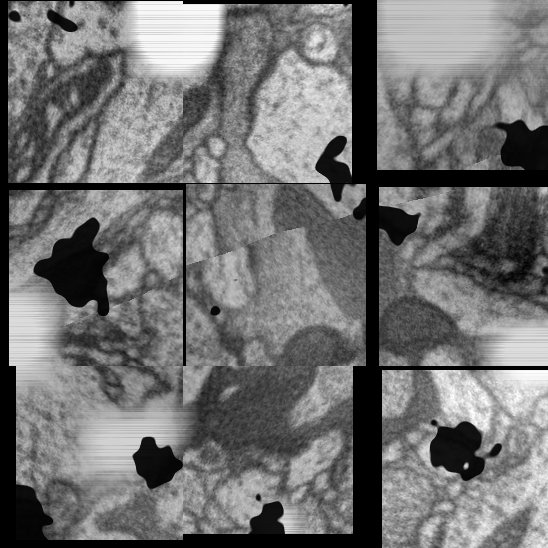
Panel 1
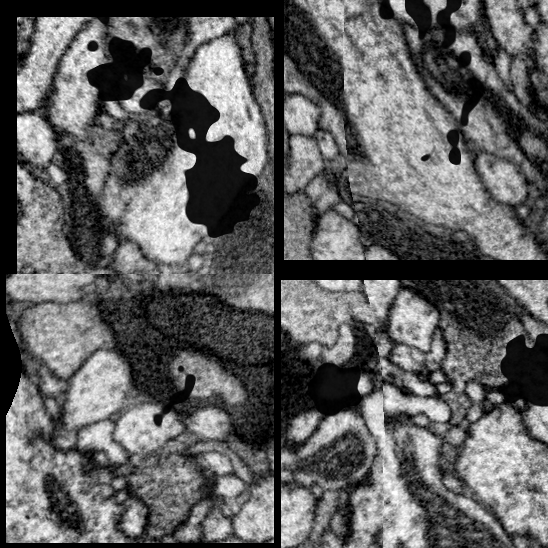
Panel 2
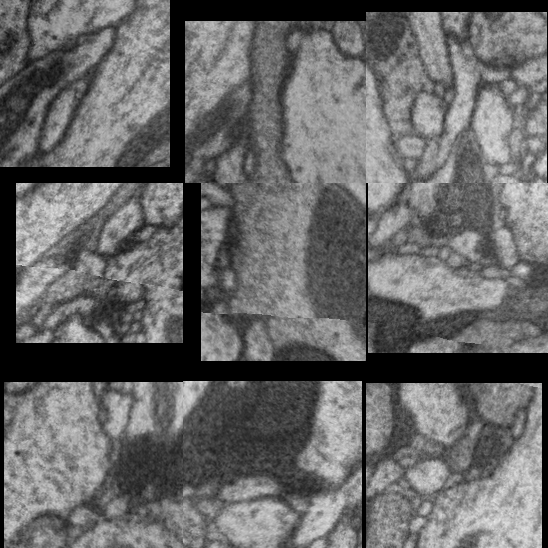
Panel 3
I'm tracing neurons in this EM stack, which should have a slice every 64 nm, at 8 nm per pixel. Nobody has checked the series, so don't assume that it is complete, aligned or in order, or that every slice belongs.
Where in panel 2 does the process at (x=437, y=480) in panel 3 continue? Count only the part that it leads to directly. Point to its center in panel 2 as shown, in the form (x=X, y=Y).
(x=143, y=429)

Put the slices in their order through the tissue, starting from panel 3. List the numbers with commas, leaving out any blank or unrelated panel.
3, 1, 2

